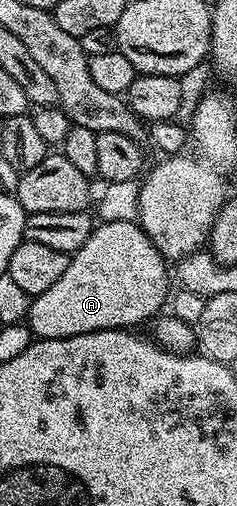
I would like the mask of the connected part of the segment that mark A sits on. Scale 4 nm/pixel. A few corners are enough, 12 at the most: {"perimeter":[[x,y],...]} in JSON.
{"perimeter":[[136,222],[96,224],[25,321],[69,339],[150,322],[168,262]]}

